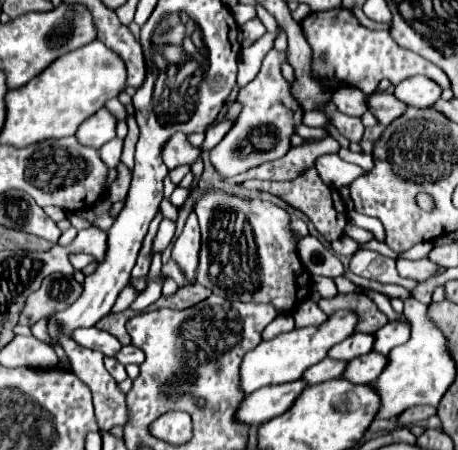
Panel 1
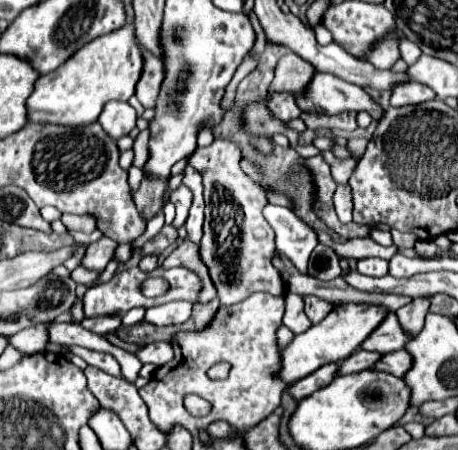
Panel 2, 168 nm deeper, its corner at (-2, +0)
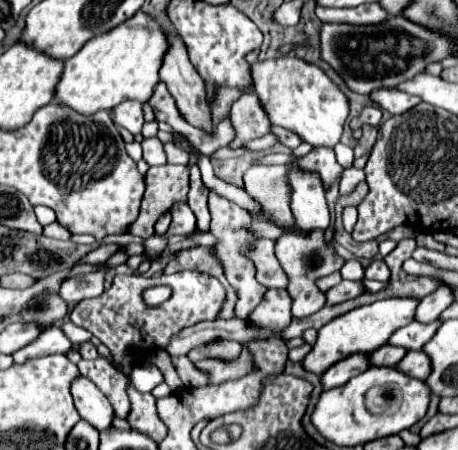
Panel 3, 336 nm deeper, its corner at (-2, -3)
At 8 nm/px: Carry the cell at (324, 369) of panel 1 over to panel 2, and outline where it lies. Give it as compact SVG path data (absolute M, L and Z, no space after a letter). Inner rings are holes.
M355 350L347 360L341 362L339 374L355 374L361 370L369 370L375 366L375 362L381 358L379 352L367 352L367 350Z

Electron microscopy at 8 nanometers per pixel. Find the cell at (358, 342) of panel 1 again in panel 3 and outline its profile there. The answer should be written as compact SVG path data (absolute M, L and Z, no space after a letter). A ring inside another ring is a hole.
M417 321L397 329L397 333L393 333L393 337L389 337L389 345L401 345L403 349L409 349L409 351L419 351L437 331L437 327L441 325L441 321L433 321L433 323L427 323L427 325L421 325Z

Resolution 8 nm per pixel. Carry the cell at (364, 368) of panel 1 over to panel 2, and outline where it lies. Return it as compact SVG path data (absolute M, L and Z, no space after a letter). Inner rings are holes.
M399 350L399 352L393 352L393 354L383 354L381 362L377 362L375 370L381 370L381 372L389 372L393 376L405 376L407 370L411 368L413 364L413 358L407 350Z

